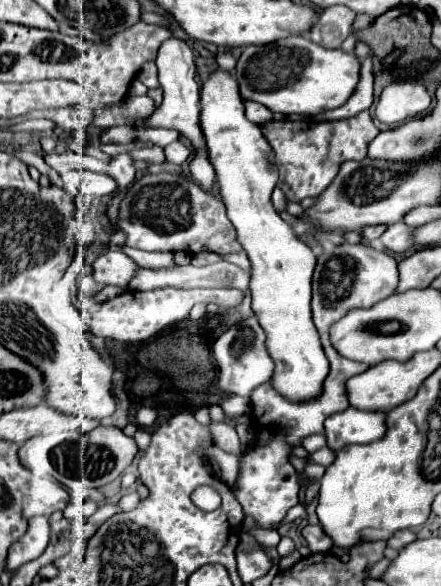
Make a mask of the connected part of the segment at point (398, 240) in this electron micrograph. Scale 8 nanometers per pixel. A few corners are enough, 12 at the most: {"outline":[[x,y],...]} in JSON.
{"outline":[[386,227],[380,245],[400,253],[410,245],[410,227]]}

